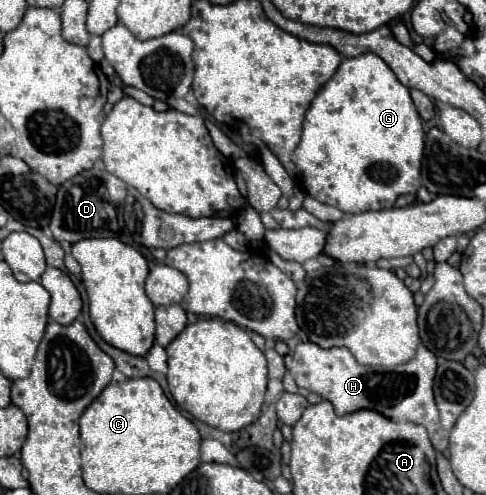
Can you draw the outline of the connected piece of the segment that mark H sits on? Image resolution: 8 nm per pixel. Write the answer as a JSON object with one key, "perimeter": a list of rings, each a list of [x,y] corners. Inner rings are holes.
{"perimeter":[[[299,342],[293,354],[291,372],[299,388],[317,392],[323,400],[331,402],[339,416],[351,414],[357,410],[375,410],[391,420],[407,420],[413,424],[421,424],[429,432],[429,440],[437,452],[447,450],[449,432],[443,430],[439,422],[439,410],[433,398],[433,376],[437,368],[437,358],[425,346],[419,346],[413,360],[395,366],[389,372],[379,372],[369,366],[361,366],[353,354],[343,348],[321,348],[313,342]]]}

